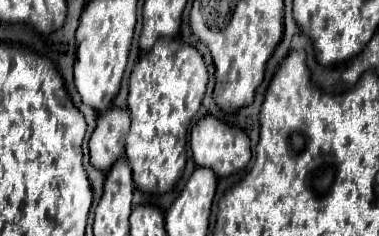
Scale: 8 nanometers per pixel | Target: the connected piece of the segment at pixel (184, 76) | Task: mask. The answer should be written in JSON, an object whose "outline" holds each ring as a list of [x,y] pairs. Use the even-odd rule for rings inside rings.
{"outline":[[[181,37],[159,39],[151,51],[147,51],[135,63],[129,77],[129,113],[131,113],[131,131],[127,135],[125,155],[129,159],[133,181],[145,193],[167,193],[173,189],[177,179],[185,169],[185,145],[187,145],[187,129],[191,119],[201,107],[203,95],[207,89],[207,67],[201,53],[185,43]]]}

